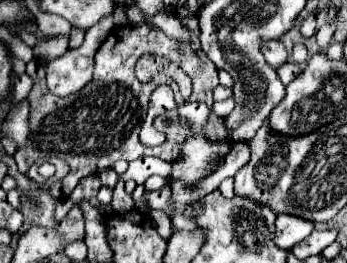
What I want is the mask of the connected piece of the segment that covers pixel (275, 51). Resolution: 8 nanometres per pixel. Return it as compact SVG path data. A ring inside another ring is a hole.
M265 42L263 54L265 54L265 60L267 60L275 70L289 60L289 52L285 50L285 46L283 46L281 42Z

